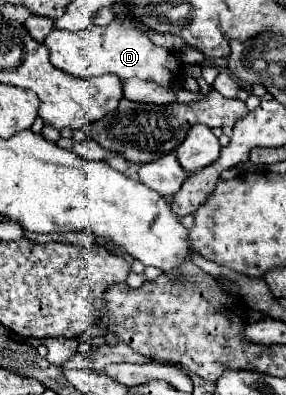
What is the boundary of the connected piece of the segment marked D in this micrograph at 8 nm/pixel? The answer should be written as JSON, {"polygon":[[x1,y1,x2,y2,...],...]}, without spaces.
{"polygon":[[114,20,106,28,90,26,82,32,52,30,46,36,44,46,50,52,50,62,58,70,64,70,64,72,78,76,78,78,94,78,94,76,102,76,102,74,112,72,120,80,140,78,140,80,150,80,150,82,156,82,164,88,170,88,170,82,180,72,178,58,170,50,152,44,152,40,146,34,142,34,140,30,136,30,130,22,116,22]]}

